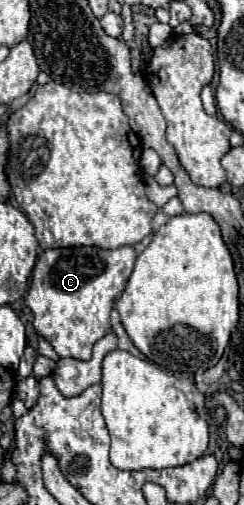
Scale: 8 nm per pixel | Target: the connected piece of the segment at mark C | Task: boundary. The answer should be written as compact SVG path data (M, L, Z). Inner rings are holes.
M95 246L43 250L33 268L31 288L25 296L25 304L33 312L37 336L43 336L61 358L89 360L93 344L111 332L109 314L113 302L123 294L135 258L137 250L133 246L115 250Z

